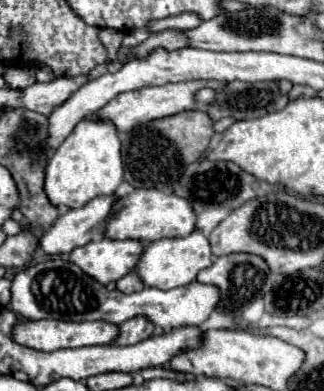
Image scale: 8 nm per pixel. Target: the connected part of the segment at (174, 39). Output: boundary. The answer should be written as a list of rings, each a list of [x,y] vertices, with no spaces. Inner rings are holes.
[[[166,29],[166,31],[160,31],[160,33],[152,33],[142,45],[138,45],[134,49],[122,47],[118,51],[118,57],[120,57],[122,63],[126,63],[132,57],[144,57],[144,55],[148,55],[154,47],[164,47],[168,51],[182,49],[182,47],[188,47],[188,39],[186,39],[184,31],[180,31],[180,29]]]

